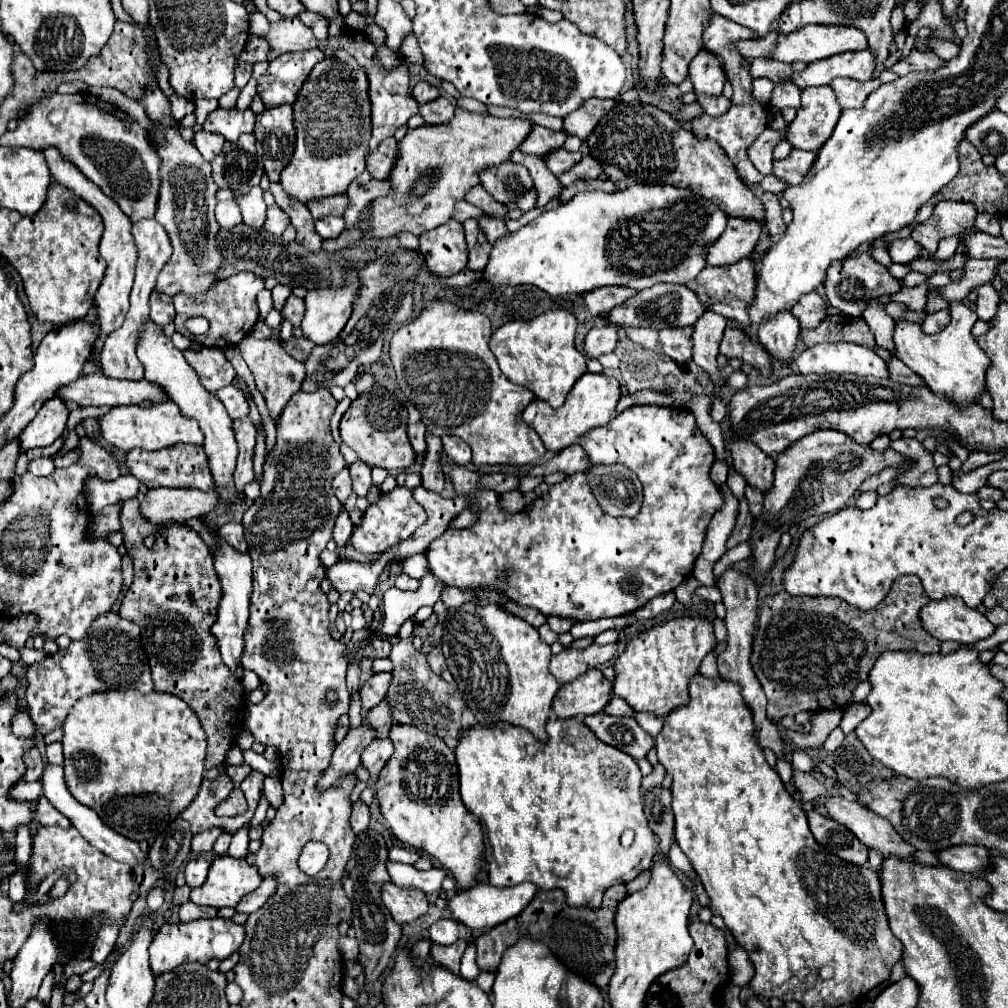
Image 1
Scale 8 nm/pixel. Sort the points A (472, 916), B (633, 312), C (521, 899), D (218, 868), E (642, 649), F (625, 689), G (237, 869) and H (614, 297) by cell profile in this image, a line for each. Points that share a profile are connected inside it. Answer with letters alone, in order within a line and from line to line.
A C
B
D G
E F
H

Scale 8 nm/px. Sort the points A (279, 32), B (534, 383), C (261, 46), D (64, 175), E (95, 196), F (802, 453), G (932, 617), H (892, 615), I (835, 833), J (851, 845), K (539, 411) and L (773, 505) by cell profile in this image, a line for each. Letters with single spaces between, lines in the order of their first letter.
A
B
C
D E
F L
G
H
I J
K

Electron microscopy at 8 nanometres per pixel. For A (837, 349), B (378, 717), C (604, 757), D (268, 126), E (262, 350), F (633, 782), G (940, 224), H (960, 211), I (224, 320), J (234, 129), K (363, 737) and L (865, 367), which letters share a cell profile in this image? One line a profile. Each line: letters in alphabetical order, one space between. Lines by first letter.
A L
B
C F
D
E
G H
I
J
K

